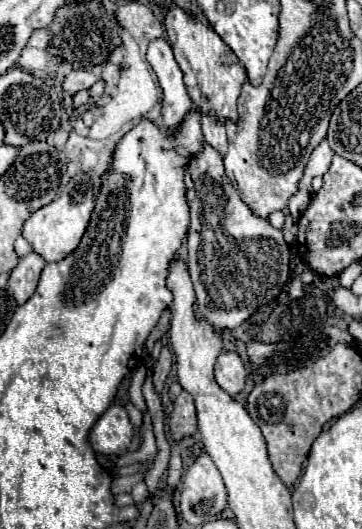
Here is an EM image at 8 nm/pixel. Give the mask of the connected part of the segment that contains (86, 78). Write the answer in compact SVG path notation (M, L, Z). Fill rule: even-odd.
M77 69L71 71L65 79L63 79L63 93L65 95L75 95L81 89L89 89L93 83L97 81L97 77L91 71L85 69Z

